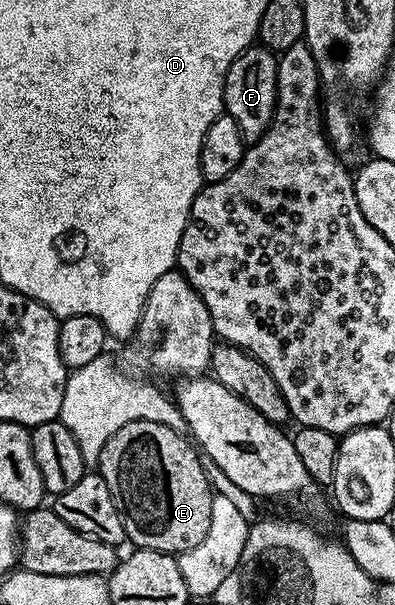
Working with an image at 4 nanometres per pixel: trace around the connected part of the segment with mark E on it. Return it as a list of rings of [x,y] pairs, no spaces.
[[[136,420],[122,426],[106,446],[102,447],[98,474],[110,486],[110,494],[120,511],[124,523],[124,534],[133,540],[136,548],[149,548],[169,554],[186,552],[198,546],[210,529],[211,502],[214,491],[202,472],[200,452],[188,436],[175,433],[169,426],[158,422]]]

